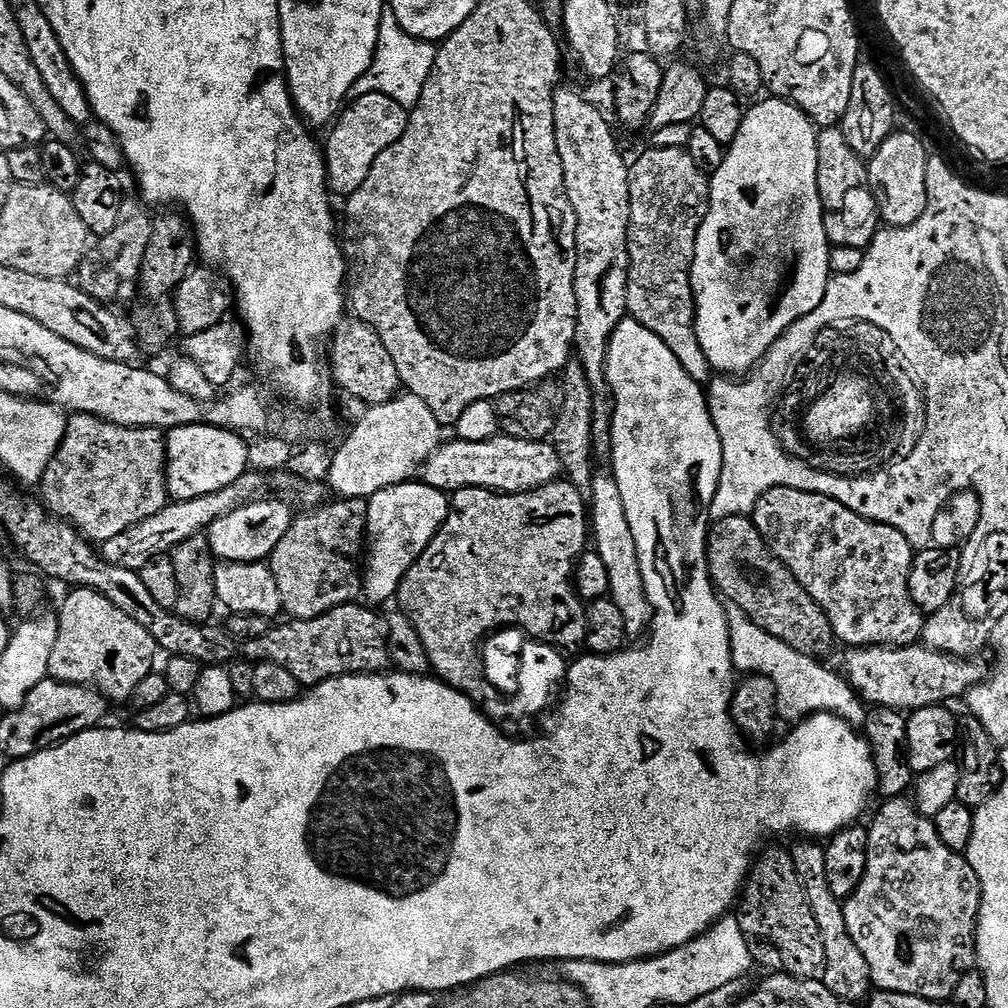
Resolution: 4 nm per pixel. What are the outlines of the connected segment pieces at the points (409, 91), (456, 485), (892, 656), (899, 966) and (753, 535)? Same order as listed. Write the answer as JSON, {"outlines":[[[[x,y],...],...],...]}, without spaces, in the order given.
{"outlines":[[[[385,10],[380,19],[376,56],[372,59],[366,74],[362,74],[358,82],[354,82],[352,96],[365,96],[377,92],[386,94],[386,98],[394,98],[394,102],[398,102],[404,108],[415,108],[418,98],[422,98],[422,86],[426,86],[426,78],[430,78],[430,70],[436,61],[436,50],[435,43],[406,34],[394,13]]],[[[497,434],[482,442],[466,442],[459,438],[441,443],[422,469],[422,480],[430,488],[451,494],[467,488],[489,488],[492,492],[528,492],[561,479],[564,467],[556,453],[556,446],[542,440],[519,440],[513,436]]],[[[925,646],[906,648],[853,648],[844,656],[842,676],[856,690],[868,706],[915,710],[931,704],[952,702],[955,696],[963,697],[986,676],[980,658],[959,658],[937,652]]],[[[888,798],[884,805],[876,812],[872,824],[868,828],[868,857],[866,858],[866,874],[862,874],[862,882],[858,882],[858,890],[854,890],[852,897],[843,901],[846,914],[846,926],[850,930],[850,938],[854,938],[854,946],[866,958],[866,966],[870,966],[873,985],[881,992],[894,994],[914,994],[927,1000],[951,1001],[954,986],[962,982],[962,978],[973,971],[976,964],[976,950],[974,937],[976,935],[976,919],[980,916],[980,879],[978,874],[969,866],[967,859],[961,853],[950,850],[942,838],[938,838],[935,823],[929,817],[917,811],[913,801],[908,798]]],[[[748,516],[715,521],[708,530],[708,571],[719,595],[742,610],[766,634],[786,642],[804,656],[824,658],[834,645],[830,618],[806,594],[790,570],[768,549],[756,524]]]]}

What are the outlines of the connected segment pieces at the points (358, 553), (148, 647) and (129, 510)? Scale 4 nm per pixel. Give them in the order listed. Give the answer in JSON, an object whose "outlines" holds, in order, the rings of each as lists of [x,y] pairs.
{"outlines":[[[[341,499],[340,504],[327,503],[317,510],[297,515],[290,530],[282,534],[282,542],[272,552],[270,567],[274,582],[278,582],[278,594],[284,612],[294,620],[318,618],[343,604],[359,601],[362,596],[362,557],[366,552],[368,500]]],[[[72,588],[69,593],[64,605],[58,608],[58,642],[54,642],[54,650],[50,654],[49,677],[67,684],[84,684],[88,688],[95,688],[109,702],[131,701],[138,682],[142,682],[142,678],[154,670],[155,664],[152,663],[158,657],[154,638],[150,638],[150,634],[146,634],[146,630],[142,630],[134,618],[122,614],[122,610],[118,610],[118,606],[114,606],[114,602],[110,602],[110,598],[101,592],[95,592],[93,588]]],[[[77,412],[68,416],[66,434],[62,438],[62,442],[58,446],[58,450],[54,454],[50,466],[46,470],[46,474],[44,475],[42,483],[39,485],[38,491],[41,492],[39,495],[42,497],[42,503],[49,512],[59,514],[63,519],[67,520],[85,540],[89,542],[103,542],[110,538],[118,538],[118,534],[122,534],[122,530],[130,530],[130,526],[134,526],[146,518],[154,518],[154,514],[161,512],[162,509],[170,503],[168,483],[166,482],[166,474],[164,473],[167,465],[168,442],[165,433],[161,431],[161,429],[127,428],[126,426],[118,426],[114,422],[103,420],[97,416],[91,416],[85,412]]]]}

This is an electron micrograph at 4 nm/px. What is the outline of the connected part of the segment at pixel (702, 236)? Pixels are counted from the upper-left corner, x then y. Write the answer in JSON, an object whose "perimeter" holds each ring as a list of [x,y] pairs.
{"perimeter":[[[761,99],[756,102],[761,104],[745,111],[738,138],[734,138],[734,142],[727,145],[722,166],[718,166],[718,170],[711,173],[708,213],[698,230],[692,263],[692,293],[696,296],[696,337],[702,346],[702,354],[706,354],[710,362],[712,372],[726,376],[742,376],[752,371],[770,350],[770,346],[774,346],[774,342],[782,338],[788,327],[798,322],[798,318],[806,318],[810,310],[818,310],[818,302],[822,302],[830,279],[830,245],[826,238],[822,198],[818,194],[817,125],[813,124],[812,119],[798,106],[789,104],[786,100],[767,99]]]}

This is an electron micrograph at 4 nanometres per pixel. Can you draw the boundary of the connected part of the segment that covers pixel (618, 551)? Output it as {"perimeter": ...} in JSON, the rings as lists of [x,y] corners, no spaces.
{"perimeter":[[[596,474],[592,477],[590,536],[594,541],[594,551],[602,558],[602,563],[606,566],[606,574],[610,576],[608,596],[618,606],[618,610],[622,610],[622,618],[626,620],[629,637],[639,637],[649,627],[652,607],[646,598],[642,570],[638,566],[638,546],[634,546],[634,534],[630,534],[630,522],[626,522],[626,506],[622,506],[622,494],[618,494],[618,482],[610,474],[604,476]]]}

